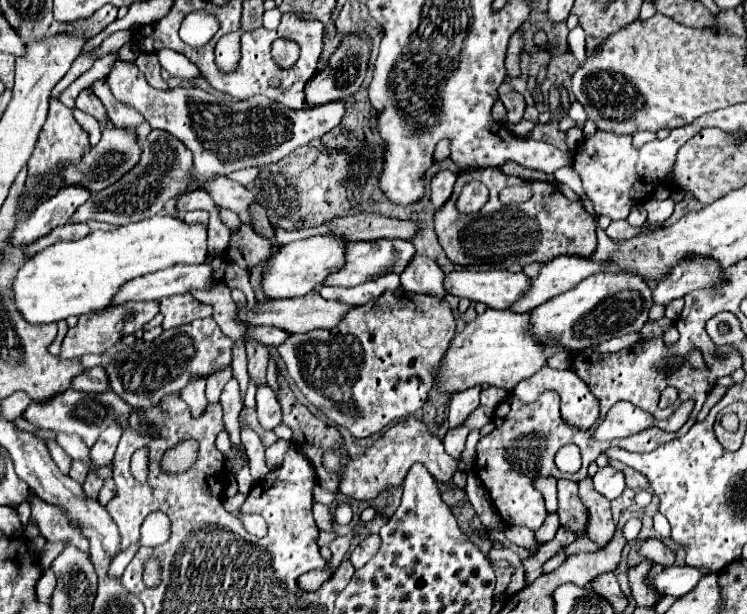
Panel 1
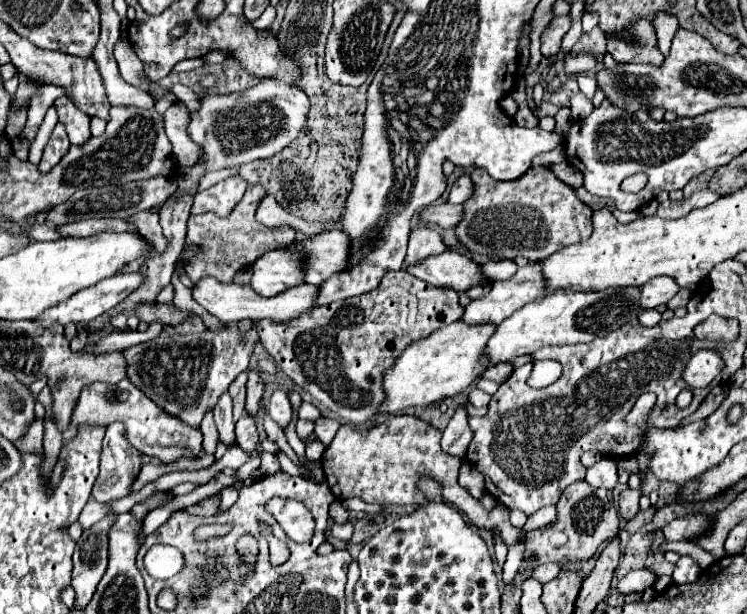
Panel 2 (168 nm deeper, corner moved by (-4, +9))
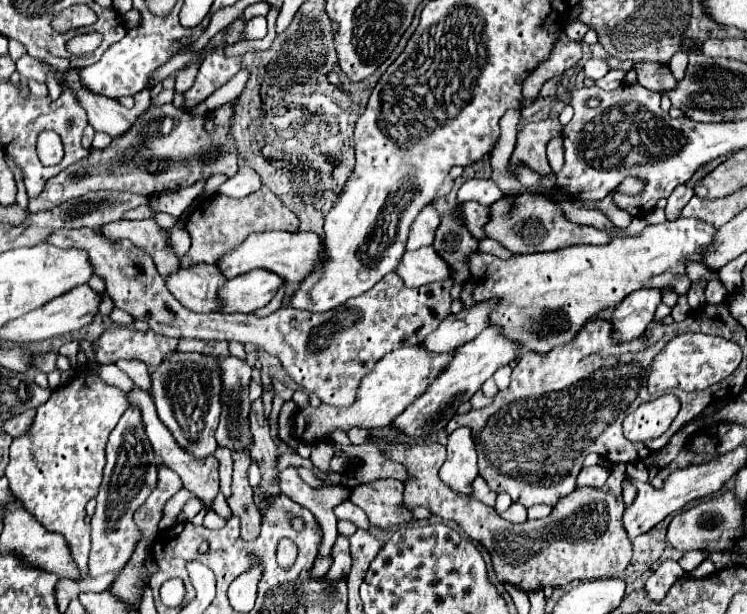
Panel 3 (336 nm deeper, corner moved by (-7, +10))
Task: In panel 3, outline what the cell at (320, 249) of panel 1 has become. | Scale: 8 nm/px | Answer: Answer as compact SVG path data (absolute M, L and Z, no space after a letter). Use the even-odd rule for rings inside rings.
M251 270L239 274L219 288L219 312L251 314L271 302L283 278L265 270Z

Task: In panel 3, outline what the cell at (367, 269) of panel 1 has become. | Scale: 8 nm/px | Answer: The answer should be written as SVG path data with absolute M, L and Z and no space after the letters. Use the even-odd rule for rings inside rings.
M253 232L251 236L247 236L247 240L243 240L243 244L239 244L237 248L233 248L225 256L221 256L217 260L217 268L221 270L221 274L225 278L235 278L249 270L263 268L263 270L275 272L277 276L287 280L291 286L297 286L299 280L303 280L315 268L315 262L321 254L319 250L321 250L321 238L313 232L293 232L293 234L289 234L289 232L261 232L261 234Z

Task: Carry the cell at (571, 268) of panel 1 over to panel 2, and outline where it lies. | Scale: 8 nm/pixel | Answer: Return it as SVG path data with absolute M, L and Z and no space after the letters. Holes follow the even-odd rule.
M540 261L538 263L528 263L526 267L520 267L516 271L516 275L508 281L494 281L492 283L492 291L482 297L482 299L474 299L466 309L462 319L468 323L500 323L506 317L510 317L516 309L524 307L526 303L532 303L534 299L538 299L542 293L546 291L546 283L544 283L544 273L540 269Z

